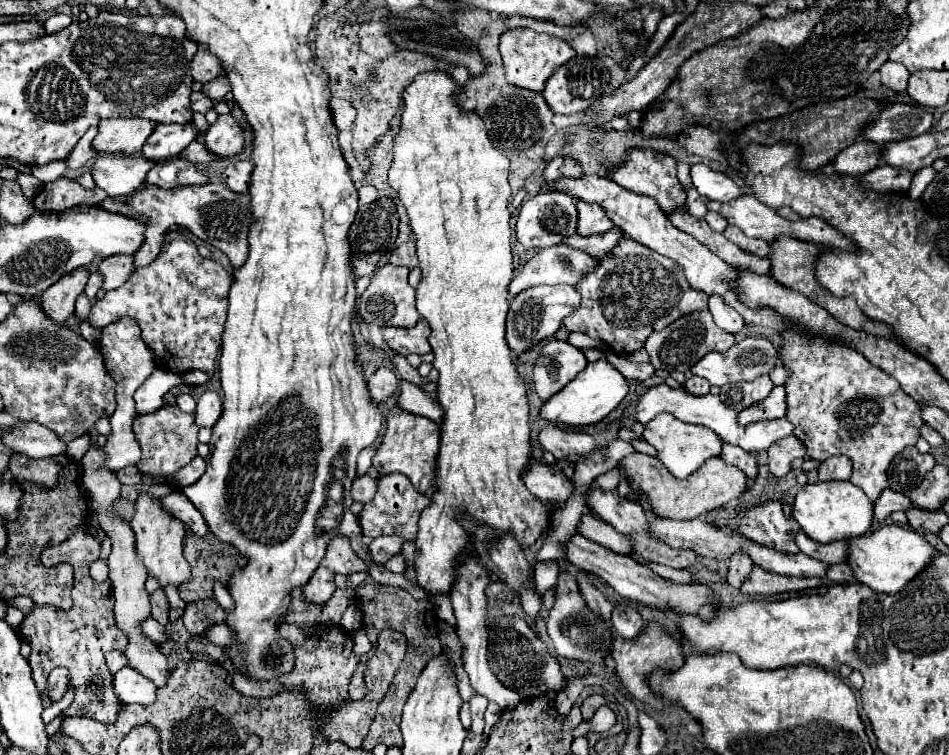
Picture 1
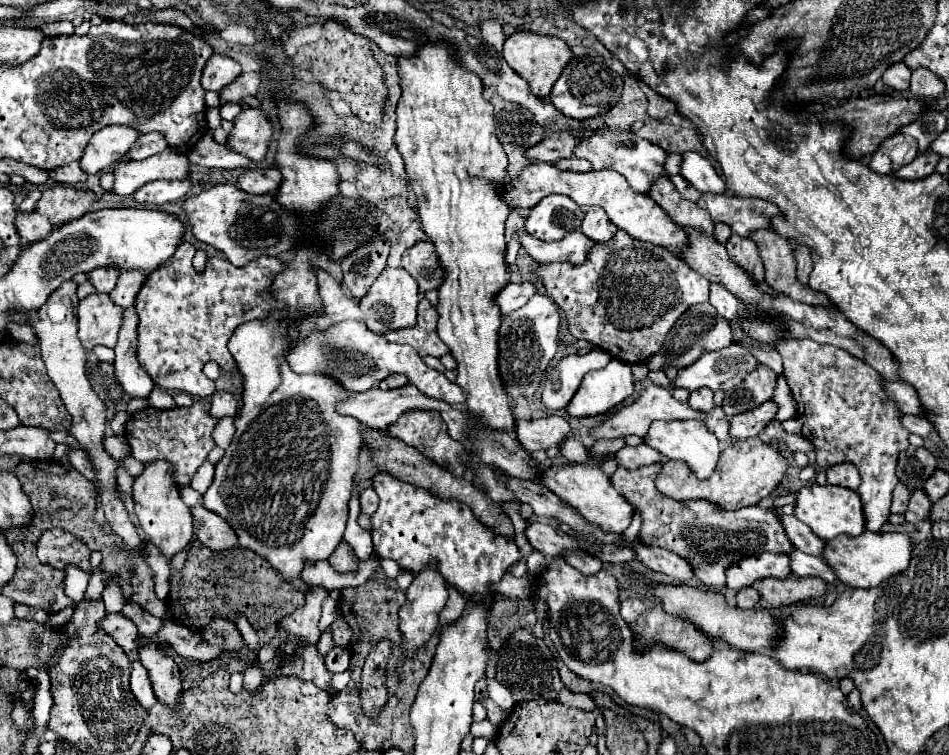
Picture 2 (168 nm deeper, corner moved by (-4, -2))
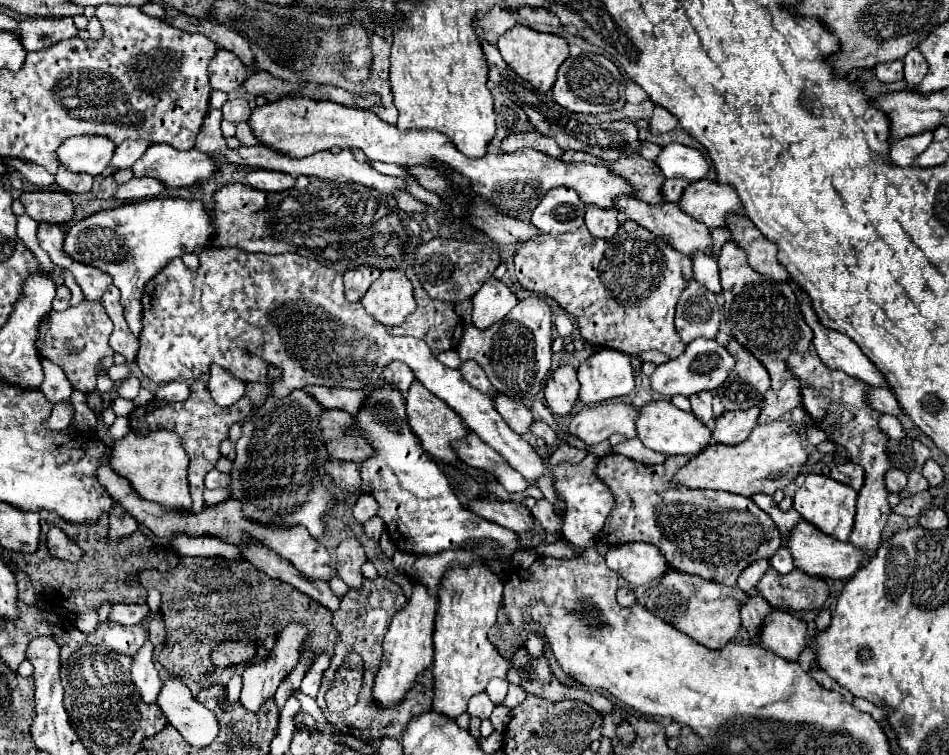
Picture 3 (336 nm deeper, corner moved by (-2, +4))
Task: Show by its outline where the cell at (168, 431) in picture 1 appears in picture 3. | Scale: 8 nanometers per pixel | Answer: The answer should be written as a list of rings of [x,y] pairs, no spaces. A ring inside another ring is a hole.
[[[196,380],[190,384],[190,396],[184,402],[164,402],[164,400],[152,400],[144,408],[136,408],[130,414],[130,426],[134,432],[146,432],[146,430],[172,430],[180,436],[182,448],[190,456],[190,468],[188,468],[188,482],[190,482],[190,494],[192,494],[192,510],[202,512],[204,506],[204,476],[216,466],[220,460],[220,442],[228,438],[228,430],[234,422],[244,422],[248,414],[252,412],[252,400],[248,396],[240,398],[230,408],[216,406],[212,402],[212,396],[208,394],[208,388],[202,380]]]

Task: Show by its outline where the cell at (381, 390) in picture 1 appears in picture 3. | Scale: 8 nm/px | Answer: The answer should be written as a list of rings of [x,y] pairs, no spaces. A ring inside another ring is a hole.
[[[390,362],[384,368],[382,380],[394,384],[398,390],[402,390],[406,394],[408,388],[410,388],[410,384],[414,382],[414,374],[412,374],[412,368],[408,364],[404,364],[404,362]]]

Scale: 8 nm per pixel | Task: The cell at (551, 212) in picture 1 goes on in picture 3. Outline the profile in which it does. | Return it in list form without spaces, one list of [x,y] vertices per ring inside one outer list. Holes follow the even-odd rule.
[[[552,188],[532,214],[532,224],[544,234],[564,234],[584,224],[586,204],[572,188]]]

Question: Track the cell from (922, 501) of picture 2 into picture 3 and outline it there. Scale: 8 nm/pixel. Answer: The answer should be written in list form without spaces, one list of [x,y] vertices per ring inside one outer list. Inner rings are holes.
[[[910,472],[908,474],[908,484],[906,484],[906,488],[902,490],[902,498],[904,496],[912,496],[912,494],[918,494],[918,492],[924,492],[924,490],[928,490],[928,480],[920,474],[920,472]]]

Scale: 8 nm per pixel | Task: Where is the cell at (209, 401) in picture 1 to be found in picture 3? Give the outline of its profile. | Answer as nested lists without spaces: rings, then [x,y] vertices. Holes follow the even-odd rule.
[[[222,366],[210,368],[208,390],[218,406],[222,406],[222,408],[232,406],[236,400],[240,400],[244,396],[244,388],[246,388],[246,384],[240,378],[228,374],[228,370],[224,370]]]

